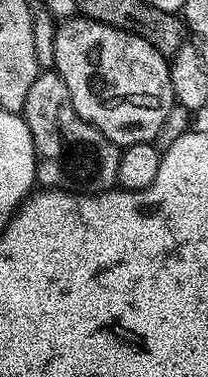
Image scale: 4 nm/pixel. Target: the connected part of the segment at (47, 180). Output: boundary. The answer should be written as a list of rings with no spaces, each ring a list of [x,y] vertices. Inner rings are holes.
[[[39,72],[32,87],[28,87],[28,99],[24,99],[20,115],[28,123],[28,131],[32,135],[34,155],[38,158],[36,181],[39,186],[97,195],[108,193],[118,185],[122,149],[92,127],[92,123],[76,115],[72,95],[68,95],[68,87],[58,73]]]

